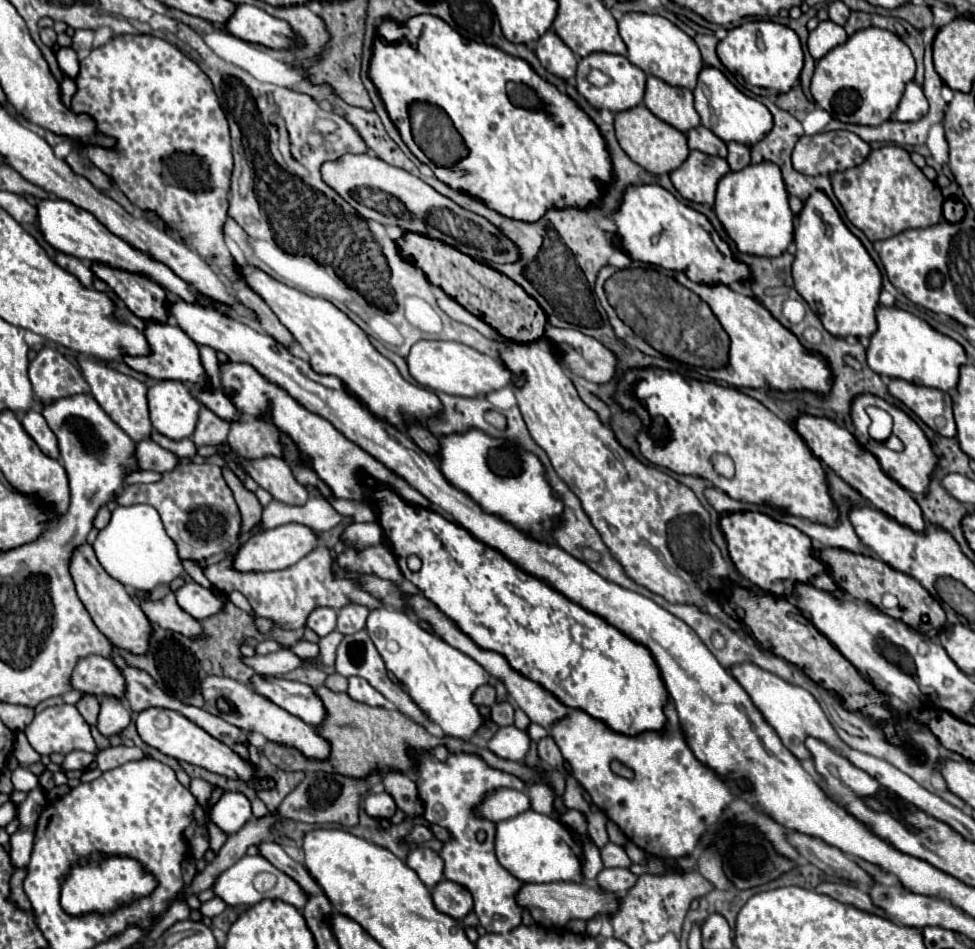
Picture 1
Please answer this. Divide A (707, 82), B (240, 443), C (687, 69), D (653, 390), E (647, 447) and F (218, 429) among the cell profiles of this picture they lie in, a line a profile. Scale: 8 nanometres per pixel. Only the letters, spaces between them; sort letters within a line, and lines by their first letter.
A
B
C
D E
F

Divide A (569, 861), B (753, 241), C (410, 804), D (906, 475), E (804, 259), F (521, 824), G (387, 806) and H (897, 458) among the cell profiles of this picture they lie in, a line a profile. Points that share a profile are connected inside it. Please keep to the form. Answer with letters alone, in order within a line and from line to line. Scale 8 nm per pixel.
A F
B
C
D H
E
G

